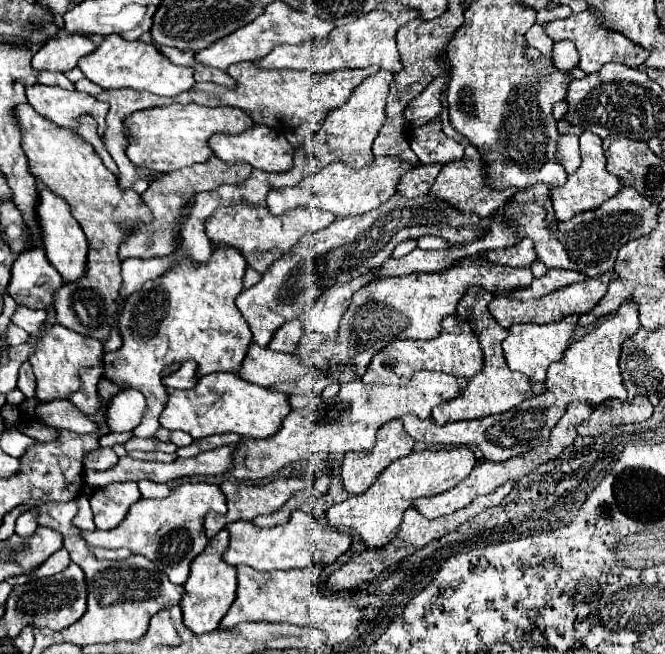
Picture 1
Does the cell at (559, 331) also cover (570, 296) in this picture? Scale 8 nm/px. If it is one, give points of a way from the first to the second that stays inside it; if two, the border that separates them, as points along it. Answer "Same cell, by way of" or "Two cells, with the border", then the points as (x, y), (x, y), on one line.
Two cells, with the border (508, 329), (513, 325), (521, 323), (551, 324), (559, 322), (562, 318), (569, 315), (580, 315)

